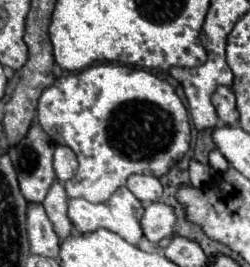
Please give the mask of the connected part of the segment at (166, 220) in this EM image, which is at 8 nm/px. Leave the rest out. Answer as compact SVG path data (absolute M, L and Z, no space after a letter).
M162 202L148 204L142 218L140 218L144 238L150 240L152 244L158 244L162 238L170 236L174 222L176 222L174 210Z

